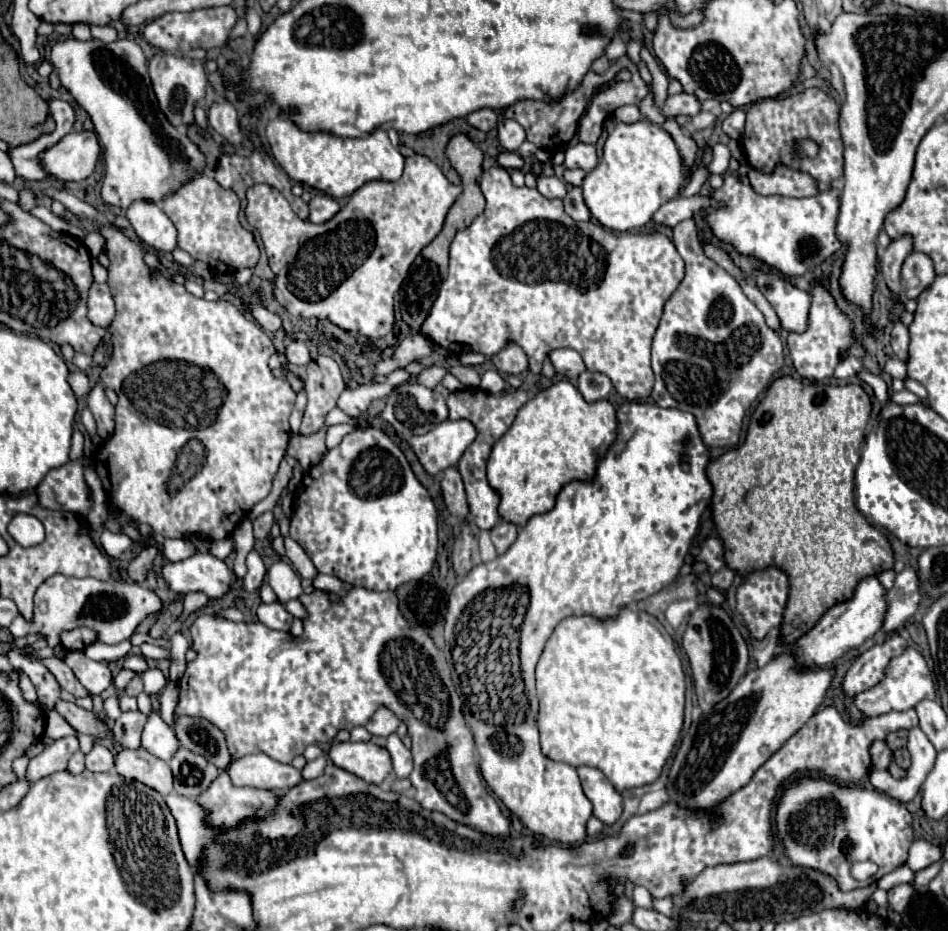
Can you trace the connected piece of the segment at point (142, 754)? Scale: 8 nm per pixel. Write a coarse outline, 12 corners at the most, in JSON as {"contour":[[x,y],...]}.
{"contour":[[121,749],[115,769],[161,795],[173,791],[169,765],[145,749]]}

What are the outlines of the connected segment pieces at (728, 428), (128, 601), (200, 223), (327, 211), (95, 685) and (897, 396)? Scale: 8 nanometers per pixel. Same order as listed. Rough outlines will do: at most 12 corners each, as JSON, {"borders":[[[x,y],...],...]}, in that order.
{"borders":[[[697,235],[651,397],[735,447],[783,343]],[[53,575],[35,593],[35,619],[13,637],[59,643],[93,627],[107,645],[129,639],[163,607],[121,579]],[[193,177],[161,203],[179,247],[213,271],[255,267],[239,197]],[[319,193],[311,199],[309,221],[325,223],[341,207],[333,197]],[[69,651],[65,663],[91,695],[101,695],[113,673],[105,661]],[[909,389],[891,393],[891,401],[897,405],[917,403],[919,397]]]}

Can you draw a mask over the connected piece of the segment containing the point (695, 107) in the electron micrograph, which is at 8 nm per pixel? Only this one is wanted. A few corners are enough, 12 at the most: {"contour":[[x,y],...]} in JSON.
{"contour":[[689,93],[669,95],[663,105],[665,117],[693,115],[701,101]]}

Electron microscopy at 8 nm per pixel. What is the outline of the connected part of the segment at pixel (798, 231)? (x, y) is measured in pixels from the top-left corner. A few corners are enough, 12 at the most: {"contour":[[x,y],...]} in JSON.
{"contour":[[727,173],[721,241],[793,277],[843,243],[839,189],[759,195]]}

